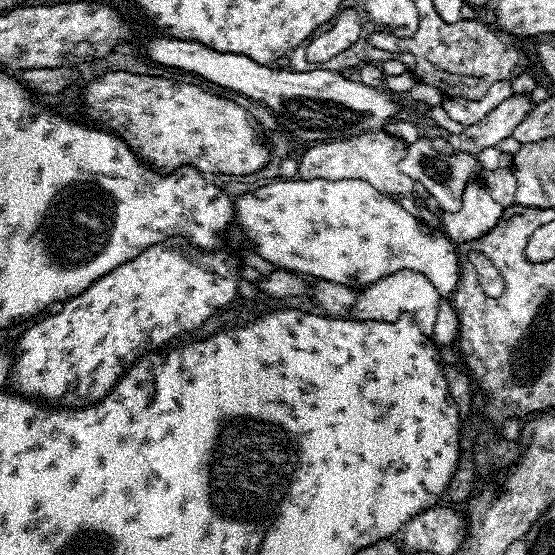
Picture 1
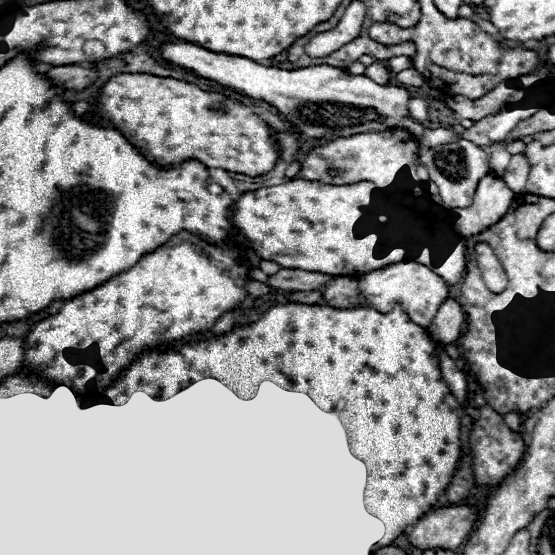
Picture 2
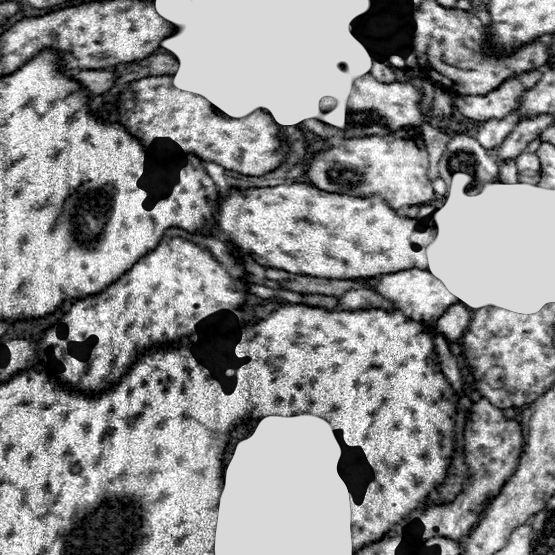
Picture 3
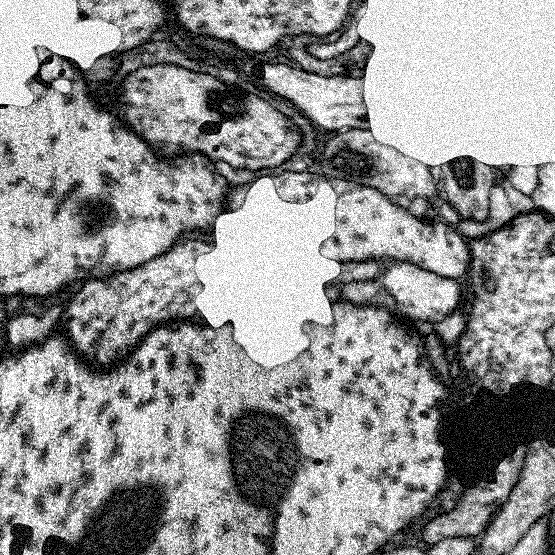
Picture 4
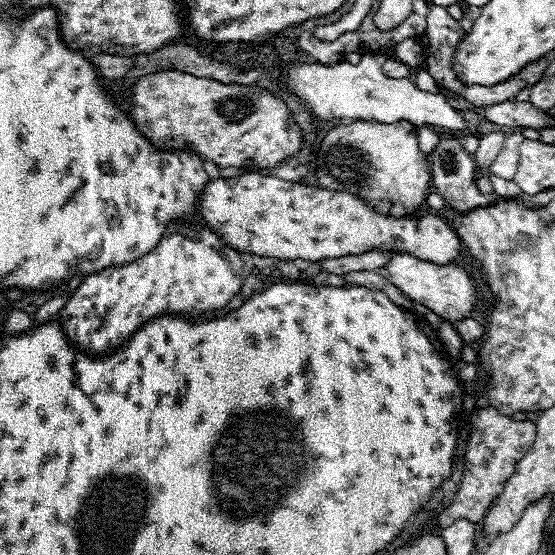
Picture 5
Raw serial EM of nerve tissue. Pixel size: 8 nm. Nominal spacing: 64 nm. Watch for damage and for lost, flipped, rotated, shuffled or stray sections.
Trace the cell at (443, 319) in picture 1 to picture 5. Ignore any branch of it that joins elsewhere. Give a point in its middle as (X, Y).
(468, 331)

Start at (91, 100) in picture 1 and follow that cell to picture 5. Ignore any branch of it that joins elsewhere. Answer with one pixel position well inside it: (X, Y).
(238, 127)

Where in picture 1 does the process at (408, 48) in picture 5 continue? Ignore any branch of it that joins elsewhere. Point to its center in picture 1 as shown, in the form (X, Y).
(391, 68)

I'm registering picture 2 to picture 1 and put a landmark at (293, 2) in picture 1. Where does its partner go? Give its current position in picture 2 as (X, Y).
(292, 0)

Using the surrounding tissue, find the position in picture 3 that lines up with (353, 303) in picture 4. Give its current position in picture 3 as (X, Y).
(362, 305)

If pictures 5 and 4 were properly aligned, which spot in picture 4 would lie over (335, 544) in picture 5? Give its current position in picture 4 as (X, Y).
(319, 548)

